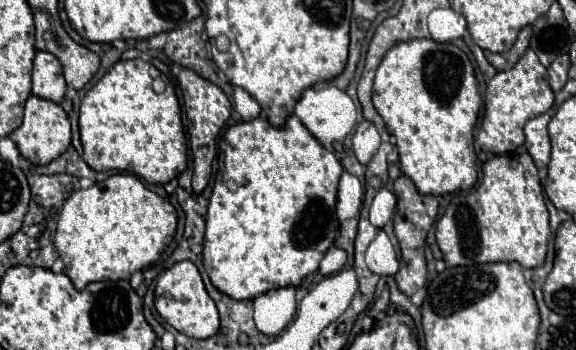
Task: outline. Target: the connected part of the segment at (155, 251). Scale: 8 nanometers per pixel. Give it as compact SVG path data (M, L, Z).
M114 174L104 182L98 182L86 190L76 190L64 202L58 218L53 244L66 266L66 276L78 290L84 290L96 280L124 280L134 272L144 270L170 246L176 234L176 210L174 206L148 190L134 174Z

